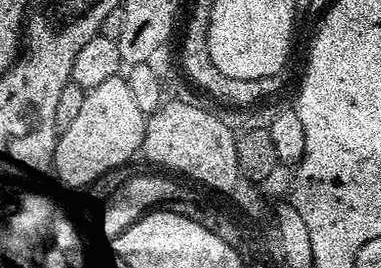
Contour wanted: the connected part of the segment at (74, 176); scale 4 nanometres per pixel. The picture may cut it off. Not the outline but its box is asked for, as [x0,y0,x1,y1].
[54,76,146,188]

